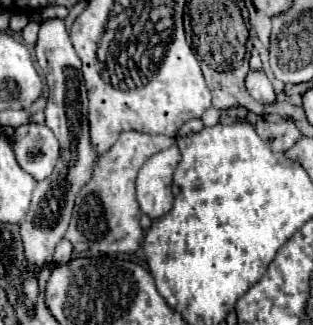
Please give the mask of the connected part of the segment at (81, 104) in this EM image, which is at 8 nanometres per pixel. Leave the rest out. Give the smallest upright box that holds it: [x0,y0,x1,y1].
[20,19,98,267]

